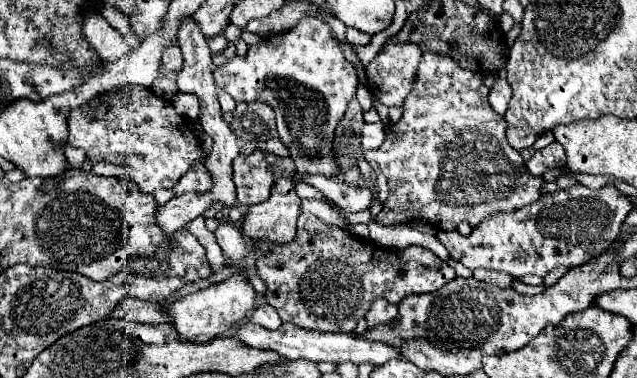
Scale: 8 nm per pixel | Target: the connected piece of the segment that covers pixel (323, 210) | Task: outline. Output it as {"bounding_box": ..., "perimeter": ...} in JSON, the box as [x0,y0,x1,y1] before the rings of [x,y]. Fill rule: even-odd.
{"bounding_box":[303,201,351,231],"perimeter":[[[303,201],[303,211],[309,211],[313,215],[317,215],[321,221],[325,221],[325,225],[333,225],[333,227],[339,227],[339,229],[345,229],[345,231],[351,231],[347,227],[347,221],[343,217],[339,217],[339,213],[325,201]]]}

